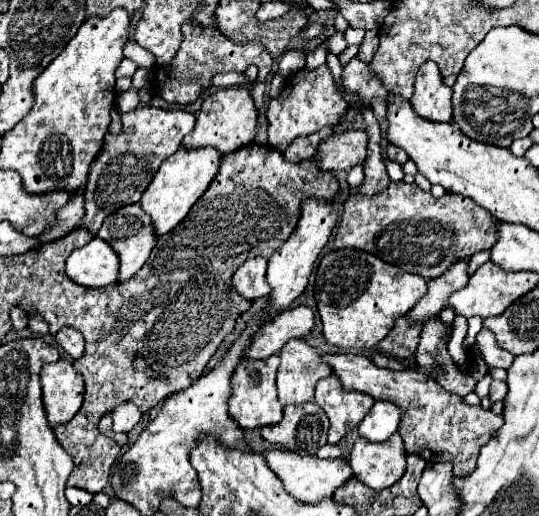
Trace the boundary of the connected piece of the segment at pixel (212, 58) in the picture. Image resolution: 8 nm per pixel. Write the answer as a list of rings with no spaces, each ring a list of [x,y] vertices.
[[[184,24],[182,26],[182,46],[172,60],[172,64],[160,67],[154,72],[154,94],[162,96],[168,102],[178,104],[190,104],[194,102],[202,90],[210,88],[210,78],[218,72],[242,72],[246,66],[256,64],[260,70],[260,82],[258,86],[264,86],[266,76],[272,70],[272,58],[268,50],[258,42],[246,42],[246,44],[234,44],[230,42],[218,28],[202,28],[198,24]]]

